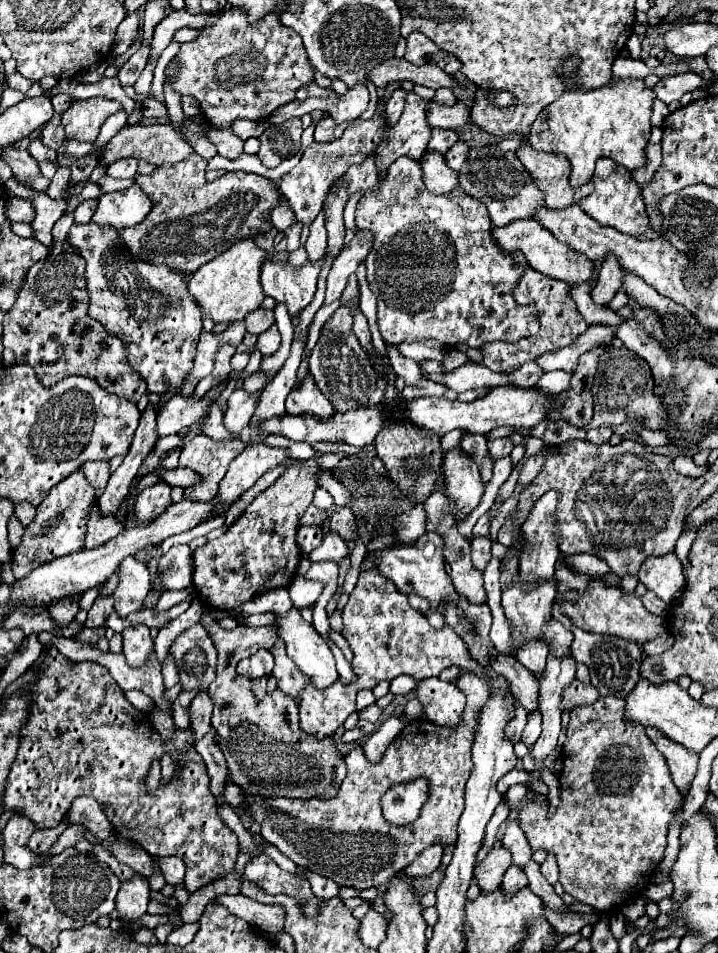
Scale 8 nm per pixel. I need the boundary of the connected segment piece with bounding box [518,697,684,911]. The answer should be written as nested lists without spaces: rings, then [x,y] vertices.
[[[600,697],[590,703],[590,707],[574,707],[568,735],[562,745],[564,767],[560,773],[560,807],[550,815],[546,801],[534,797],[518,815],[532,851],[546,849],[556,855],[564,891],[598,911],[610,911],[612,905],[620,905],[646,889],[650,875],[664,857],[670,821],[680,813],[684,799],[670,779],[666,759],[662,759],[662,753],[650,743],[644,727],[624,723],[624,706],[625,701],[621,698]]]

